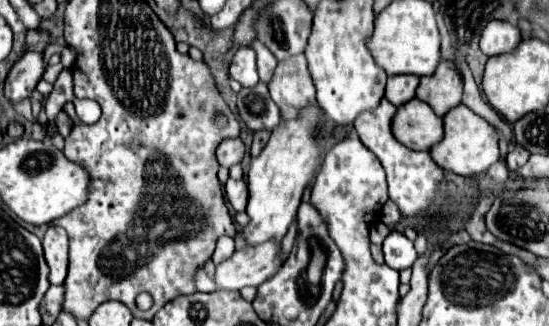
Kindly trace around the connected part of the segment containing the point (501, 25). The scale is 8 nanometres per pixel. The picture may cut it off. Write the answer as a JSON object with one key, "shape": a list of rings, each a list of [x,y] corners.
{"shape":[[[493,20],[483,28],[479,48],[487,56],[497,56],[511,52],[521,42],[521,32],[517,26],[501,20]]]}

